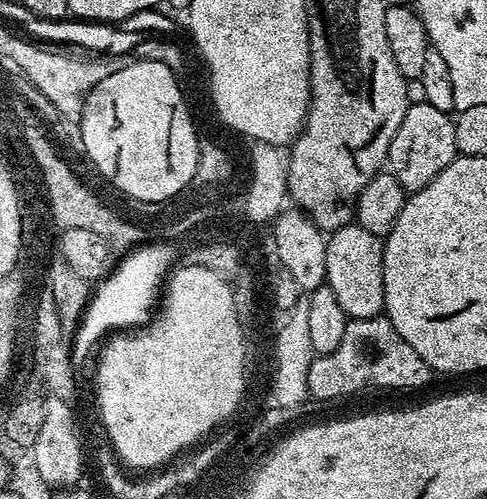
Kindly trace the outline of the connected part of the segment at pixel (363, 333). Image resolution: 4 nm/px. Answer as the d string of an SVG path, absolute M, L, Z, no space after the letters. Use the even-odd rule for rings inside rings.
M385 315L359 320L347 319L344 338L332 354L315 355L308 366L307 393L318 400L338 400L365 388L422 388L432 377L424 358L396 334L396 326Z

